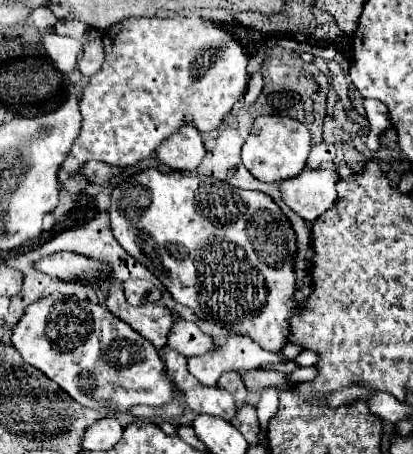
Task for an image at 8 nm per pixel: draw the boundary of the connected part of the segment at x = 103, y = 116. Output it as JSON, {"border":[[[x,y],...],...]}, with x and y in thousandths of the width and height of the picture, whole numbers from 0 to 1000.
{"border":[[[315,37],[271,55],[252,81],[252,143],[228,174],[203,192],[194,222],[199,284],[179,311],[174,333],[155,355],[165,381],[184,381],[189,368],[218,350],[266,363],[305,368],[363,346],[378,324],[441,275],[441,262],[460,253],[470,275],[499,293],[518,289],[538,262],[557,249],[576,214],[596,200],[596,139],[600,126],[567,81],[513,46],[484,37]]]}

